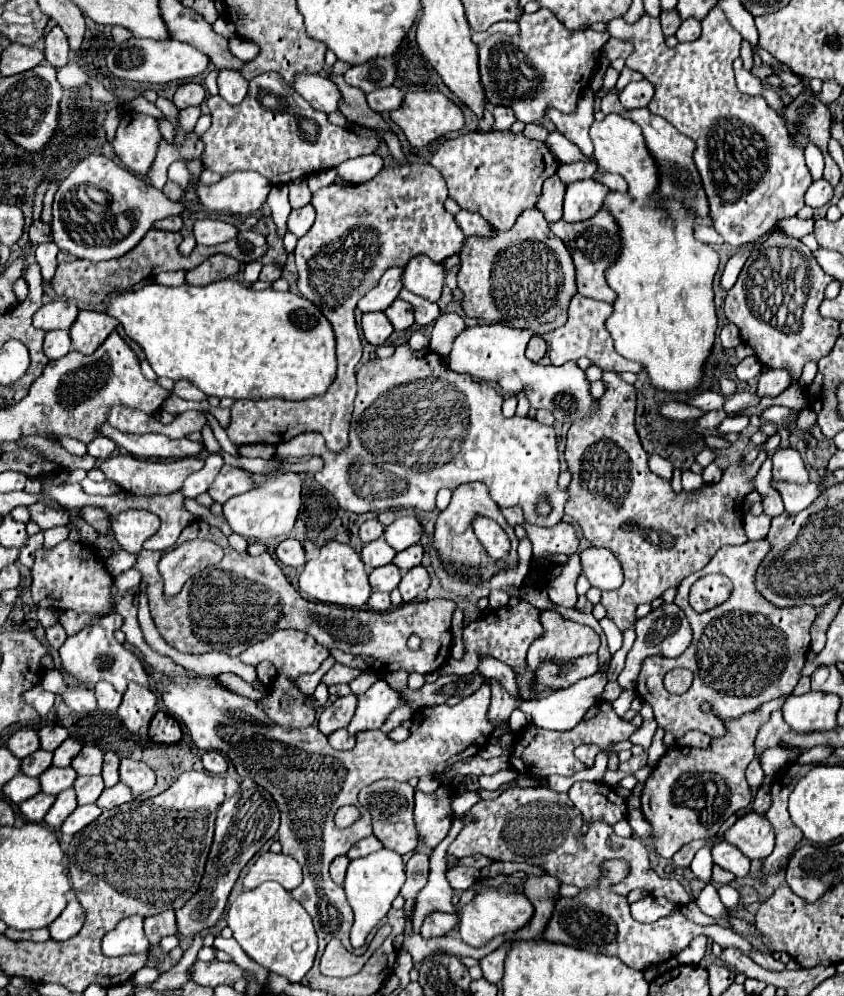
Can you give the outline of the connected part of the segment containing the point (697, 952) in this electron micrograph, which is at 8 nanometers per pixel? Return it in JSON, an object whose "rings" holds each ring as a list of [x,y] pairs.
{"rings":[[[699,936],[699,938],[691,940],[691,946],[687,946],[687,950],[683,950],[677,956],[677,962],[679,964],[699,964],[705,954],[705,948],[707,948],[707,938]]]}

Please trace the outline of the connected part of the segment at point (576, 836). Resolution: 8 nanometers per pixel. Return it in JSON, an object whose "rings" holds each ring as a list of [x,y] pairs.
{"rings":[[[547,786],[535,788],[509,788],[495,800],[481,800],[475,804],[469,814],[475,818],[473,824],[465,826],[461,834],[451,842],[449,854],[463,858],[475,852],[501,862],[527,862],[539,866],[545,874],[559,878],[565,884],[585,888],[597,884],[601,874],[601,860],[625,858],[631,864],[629,876],[617,884],[613,890],[621,896],[627,896],[631,890],[641,888],[649,896],[663,896],[675,906],[689,902],[689,894],[675,878],[661,878],[651,870],[647,858],[647,846],[637,838],[619,838],[607,822],[591,822],[585,836],[579,834],[583,826],[583,816],[571,804],[569,796],[563,792],[549,790]]]}

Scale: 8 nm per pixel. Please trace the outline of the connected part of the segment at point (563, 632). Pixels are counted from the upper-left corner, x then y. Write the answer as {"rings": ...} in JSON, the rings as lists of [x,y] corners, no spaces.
{"rings":[[[555,610],[539,616],[543,634],[529,646],[527,664],[535,670],[543,660],[571,660],[581,654],[593,654],[599,648],[599,636],[589,626],[575,624]]]}

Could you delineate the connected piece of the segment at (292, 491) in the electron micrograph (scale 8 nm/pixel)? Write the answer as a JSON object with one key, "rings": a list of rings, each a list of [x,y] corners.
{"rings":[[[275,474],[275,476],[259,476],[257,488],[247,494],[233,496],[223,504],[223,514],[229,520],[233,532],[245,536],[247,540],[269,540],[269,538],[285,538],[297,520],[301,508],[301,480],[297,474]]]}

